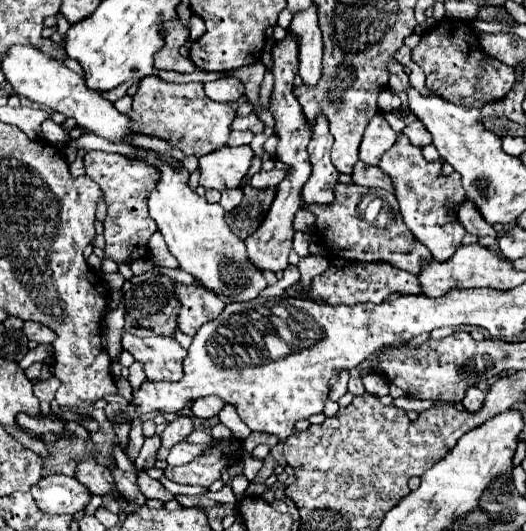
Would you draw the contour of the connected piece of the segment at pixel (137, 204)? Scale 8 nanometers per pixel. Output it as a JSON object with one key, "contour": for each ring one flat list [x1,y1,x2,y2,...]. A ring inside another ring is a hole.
{"contour":[[87,151,85,171,93,181,97,181,107,203,107,217,103,221,105,259,111,259,119,265,143,259,147,253,149,237,157,231,155,221,147,215,147,197,153,191,153,185,157,185,157,177,161,177,161,173,157,173,153,165,145,165,145,161,135,161,103,151]]}

